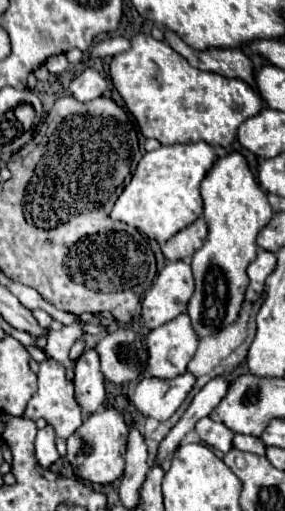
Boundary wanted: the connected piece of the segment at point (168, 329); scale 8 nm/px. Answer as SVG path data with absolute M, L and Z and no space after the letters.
M182 313L178 319L152 329L146 337L148 373L158 379L174 379L186 371L186 365L196 353L198 335L192 329L190 317Z

